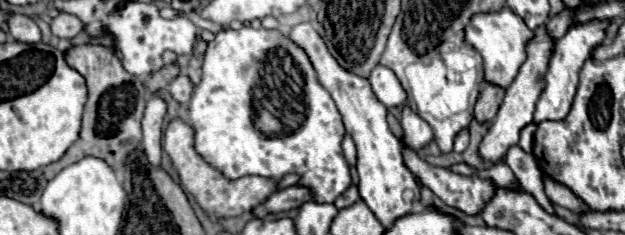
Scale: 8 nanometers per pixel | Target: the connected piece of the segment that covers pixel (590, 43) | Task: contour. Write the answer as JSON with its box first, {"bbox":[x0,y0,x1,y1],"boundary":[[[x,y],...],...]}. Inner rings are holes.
{"bbox":[534,22,608,124],"boundary":[[[588,22],[588,24],[576,24],[572,26],[556,44],[554,44],[554,54],[550,58],[548,64],[548,72],[544,76],[546,86],[538,98],[536,104],[536,112],[534,112],[534,124],[540,124],[544,120],[564,120],[572,108],[572,100],[578,88],[578,72],[582,68],[582,64],[592,56],[592,52],[606,40],[604,30],[606,30],[608,22]]]}

